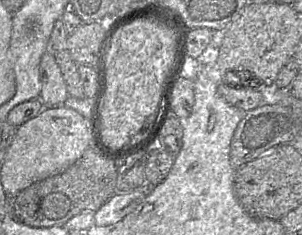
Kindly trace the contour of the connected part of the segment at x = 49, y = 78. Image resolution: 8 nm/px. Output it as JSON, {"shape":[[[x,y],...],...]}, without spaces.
{"shape":[[[47,50],[42,55],[39,64],[39,73],[41,80],[41,92],[39,99],[44,106],[64,106],[64,102],[69,95],[52,50]]]}

